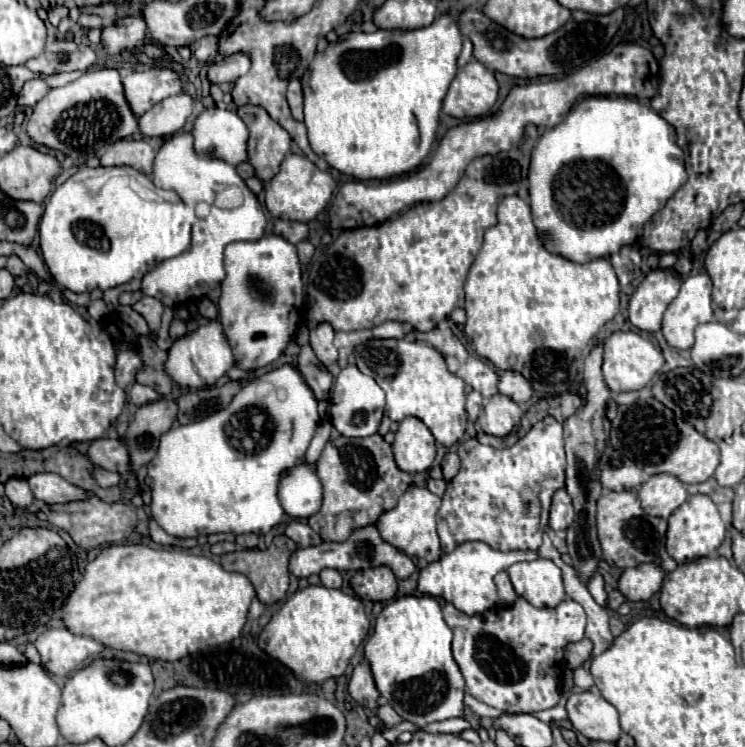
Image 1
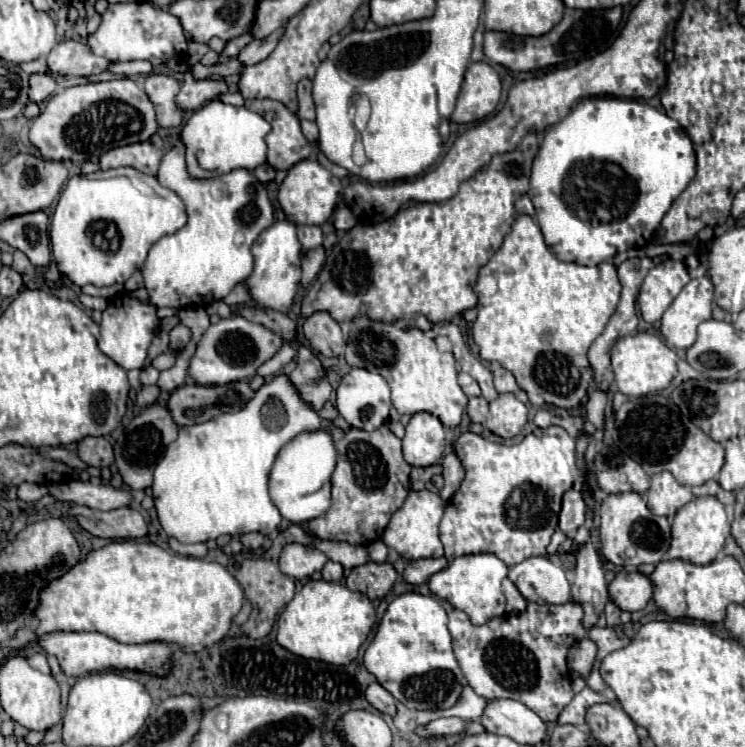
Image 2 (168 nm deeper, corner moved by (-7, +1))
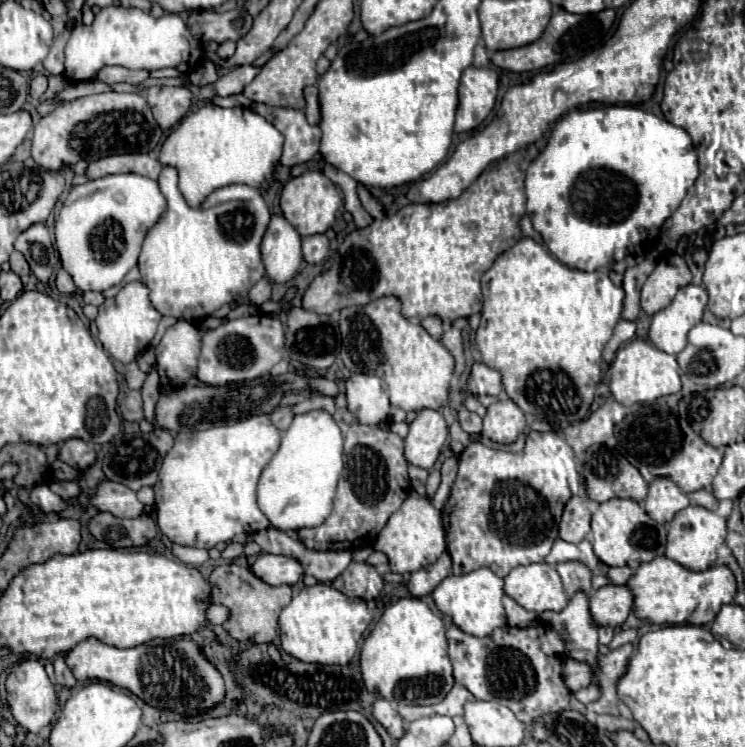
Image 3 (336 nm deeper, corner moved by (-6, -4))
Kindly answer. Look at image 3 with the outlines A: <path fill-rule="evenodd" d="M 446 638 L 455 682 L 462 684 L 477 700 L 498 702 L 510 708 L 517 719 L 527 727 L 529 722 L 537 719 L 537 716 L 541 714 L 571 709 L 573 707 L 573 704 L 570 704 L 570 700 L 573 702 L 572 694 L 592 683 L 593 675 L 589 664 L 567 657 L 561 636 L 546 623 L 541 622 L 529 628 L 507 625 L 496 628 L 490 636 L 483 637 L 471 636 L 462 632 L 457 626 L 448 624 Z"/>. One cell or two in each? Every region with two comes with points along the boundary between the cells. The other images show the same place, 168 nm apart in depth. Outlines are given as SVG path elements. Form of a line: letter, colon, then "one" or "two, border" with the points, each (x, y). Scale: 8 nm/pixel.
A: two, border (566, 656), (562, 660), (560, 674), (571, 694)

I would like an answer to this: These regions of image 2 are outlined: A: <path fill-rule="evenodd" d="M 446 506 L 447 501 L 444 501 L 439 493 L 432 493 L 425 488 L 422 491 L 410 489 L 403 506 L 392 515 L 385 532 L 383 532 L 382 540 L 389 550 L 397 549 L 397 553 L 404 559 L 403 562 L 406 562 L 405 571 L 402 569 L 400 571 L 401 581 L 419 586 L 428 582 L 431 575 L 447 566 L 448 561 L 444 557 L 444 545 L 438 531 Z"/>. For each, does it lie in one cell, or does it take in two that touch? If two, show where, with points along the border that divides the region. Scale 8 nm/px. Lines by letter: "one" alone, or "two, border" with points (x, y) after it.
A: two, border (443, 557), (423, 557), (405, 561)

